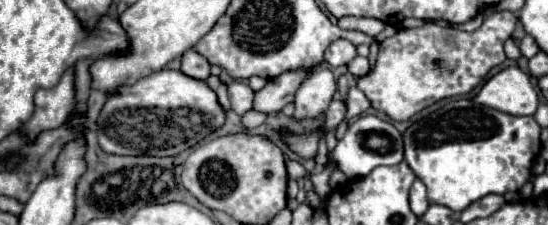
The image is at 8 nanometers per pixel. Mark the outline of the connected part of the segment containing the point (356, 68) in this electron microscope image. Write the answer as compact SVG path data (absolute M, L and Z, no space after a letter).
M355 56L355 58L347 64L347 68L349 68L349 72L351 72L353 76L363 76L363 74L369 72L369 60L363 58L363 56Z

